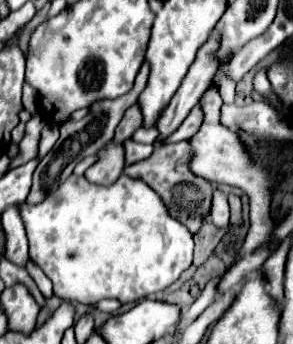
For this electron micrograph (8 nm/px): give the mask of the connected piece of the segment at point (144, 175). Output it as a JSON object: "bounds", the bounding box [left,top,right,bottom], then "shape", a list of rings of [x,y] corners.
{"bounds":[124,141,212,233],"shape":[[[188,141],[154,147],[154,153],[150,157],[126,165],[124,173],[146,181],[162,197],[168,211],[172,211],[174,217],[180,219],[180,223],[184,223],[192,233],[196,233],[202,227],[204,223],[202,213],[210,209],[210,201],[212,201],[212,185],[202,177],[192,175],[192,171],[188,169]]]}

